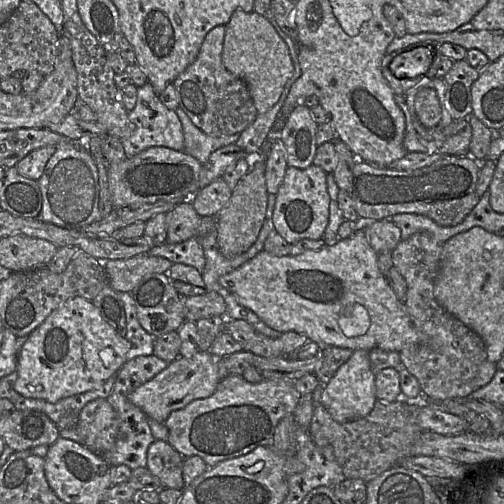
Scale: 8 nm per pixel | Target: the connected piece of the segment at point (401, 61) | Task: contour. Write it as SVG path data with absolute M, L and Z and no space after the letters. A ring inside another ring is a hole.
M420 45L414 50L395 56L389 69L398 79L412 79L426 74L432 60L433 52Z

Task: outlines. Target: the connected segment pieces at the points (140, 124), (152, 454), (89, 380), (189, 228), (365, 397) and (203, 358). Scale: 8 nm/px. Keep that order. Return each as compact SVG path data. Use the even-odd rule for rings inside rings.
M147 82L137 87L137 101L135 107L128 112L130 121L135 125L135 129L129 136L120 138L125 155L127 158L133 157L139 152L153 146L163 146L174 150L183 151L194 158L201 164L205 163L209 156L209 151L205 151L204 144L198 143L198 148L191 148L184 144L184 135L181 122L174 110L167 108L159 99L153 86Z
M155 440L148 448L146 468L160 480L163 488L183 491L184 459L167 441Z
M74 297L63 302L21 347L14 389L25 398L56 403L99 388L126 363L131 343L101 315L92 301Z
M181 202L166 213L167 243L180 243L197 235L201 216L192 203Z
M355 350L350 359L335 373L333 378L323 385L320 403L339 423L346 423L369 415L376 402L376 374L371 368L369 351Z
M198 351L191 358L178 357L168 367L129 394L129 401L139 407L149 419L164 423L170 413L182 409L197 399L211 396L219 382L218 359L209 352Z

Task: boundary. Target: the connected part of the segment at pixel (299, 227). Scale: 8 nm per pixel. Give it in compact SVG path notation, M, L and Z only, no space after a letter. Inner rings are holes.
M315 164L304 169L288 166L276 194L273 211L275 230L290 244L302 239L319 240L328 226L329 206L327 173L321 167Z

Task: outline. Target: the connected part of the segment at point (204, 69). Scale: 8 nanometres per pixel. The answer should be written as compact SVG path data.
M225 25L212 28L205 36L197 58L173 81L180 107L193 124L210 136L241 133L256 119L258 112L253 103L246 82L231 74L223 65L222 51L225 37Z

